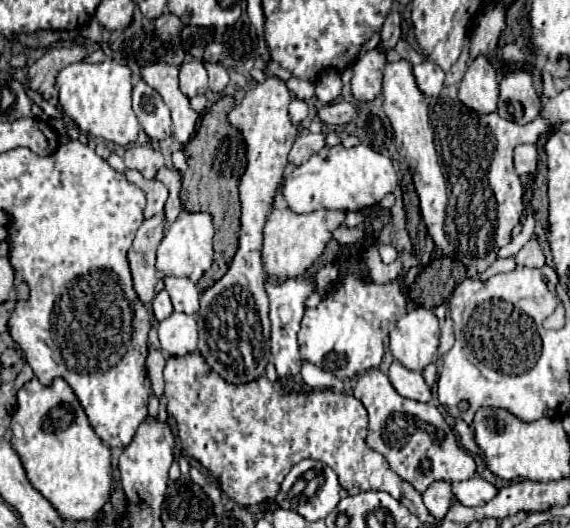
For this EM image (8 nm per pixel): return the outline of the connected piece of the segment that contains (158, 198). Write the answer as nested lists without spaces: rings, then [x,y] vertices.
[[[126,170],[126,176],[128,176],[130,182],[136,182],[146,192],[146,198],[148,198],[148,204],[146,204],[146,210],[144,210],[146,218],[164,212],[164,204],[166,204],[166,198],[168,198],[168,188],[162,182],[158,182],[156,178],[146,180],[136,170]]]

